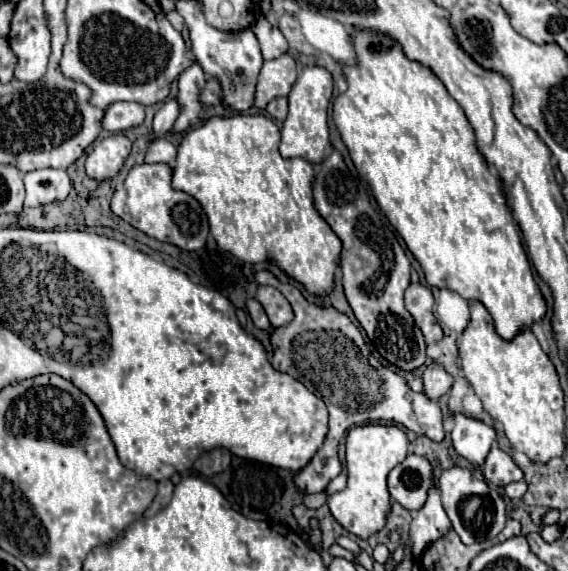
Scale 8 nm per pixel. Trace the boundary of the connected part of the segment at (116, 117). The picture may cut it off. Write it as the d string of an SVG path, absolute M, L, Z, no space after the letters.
M115 102L107 106L103 128L109 132L125 132L129 128L141 126L145 120L145 108L137 102Z

